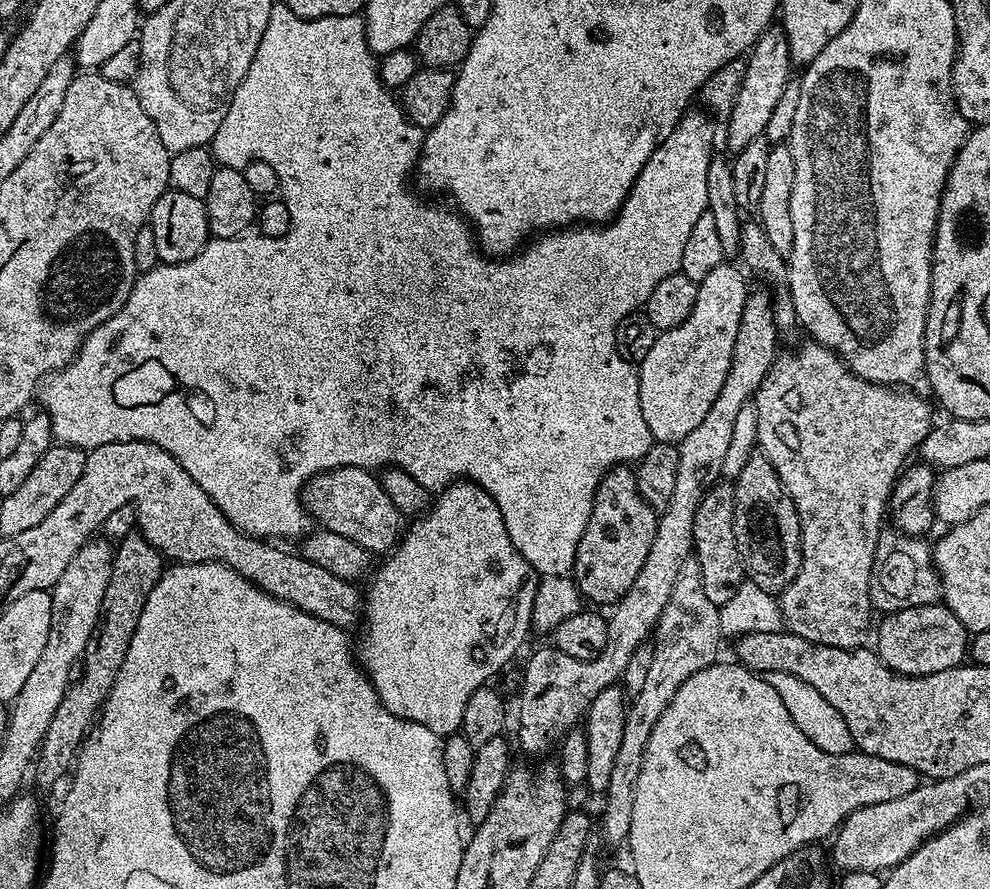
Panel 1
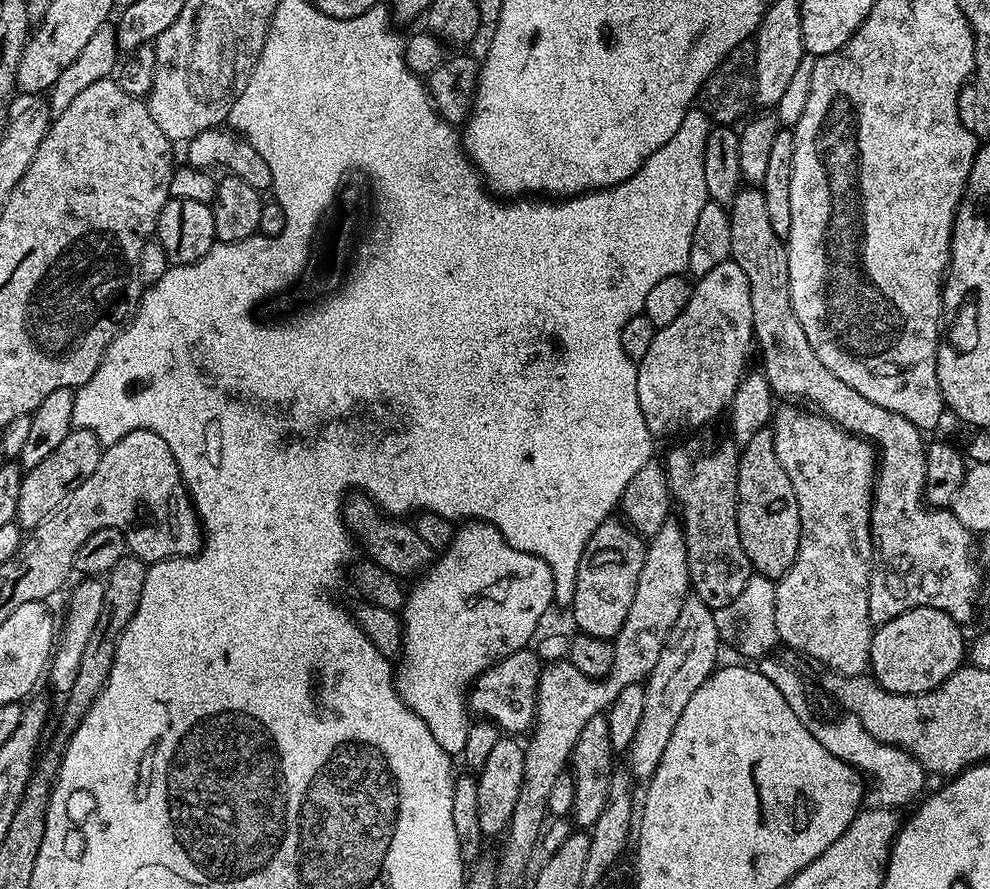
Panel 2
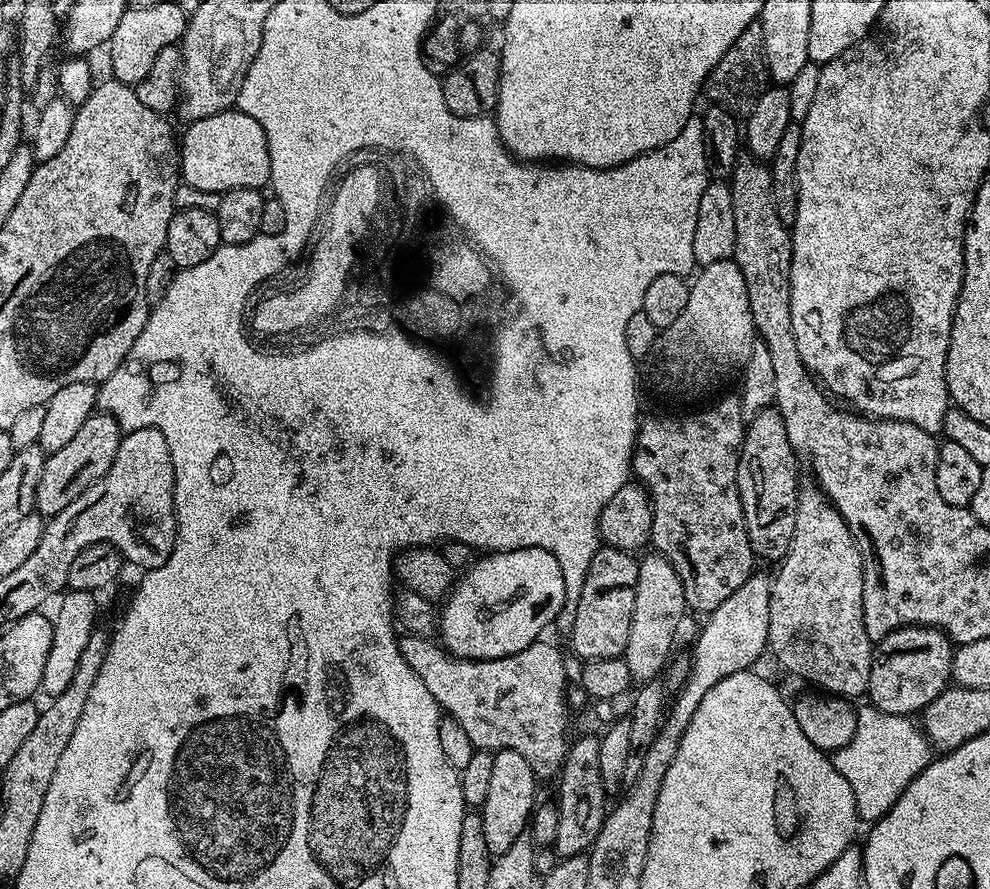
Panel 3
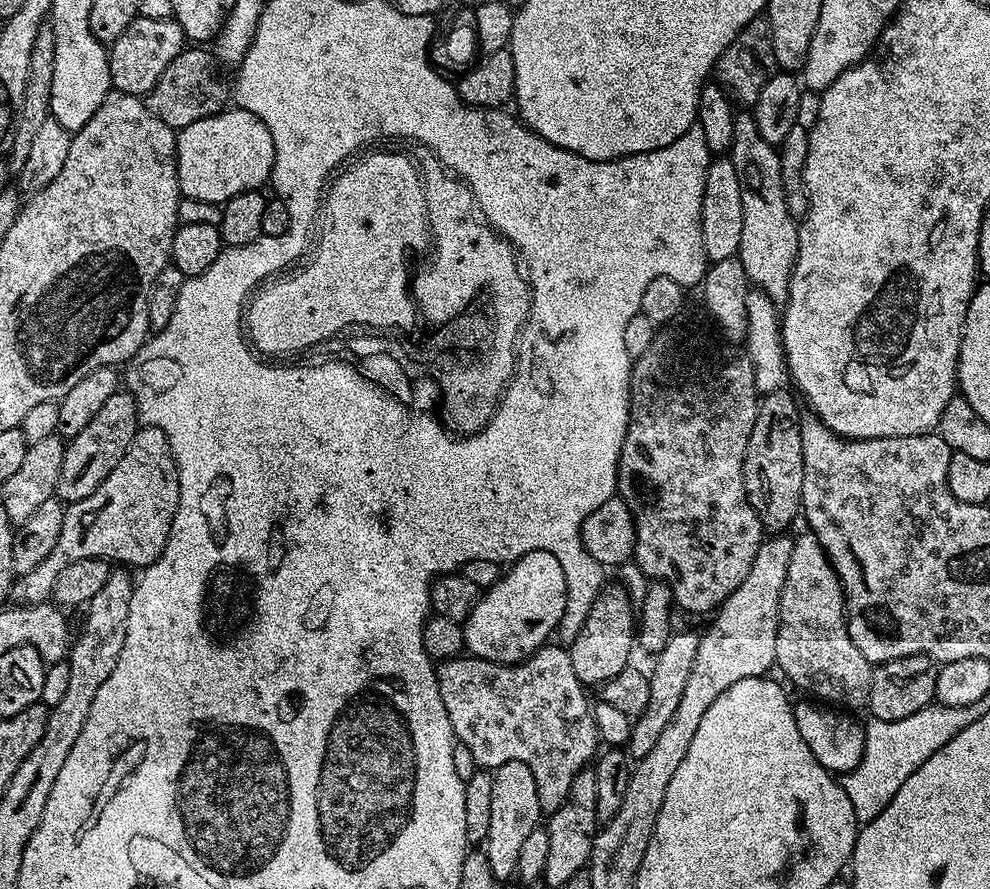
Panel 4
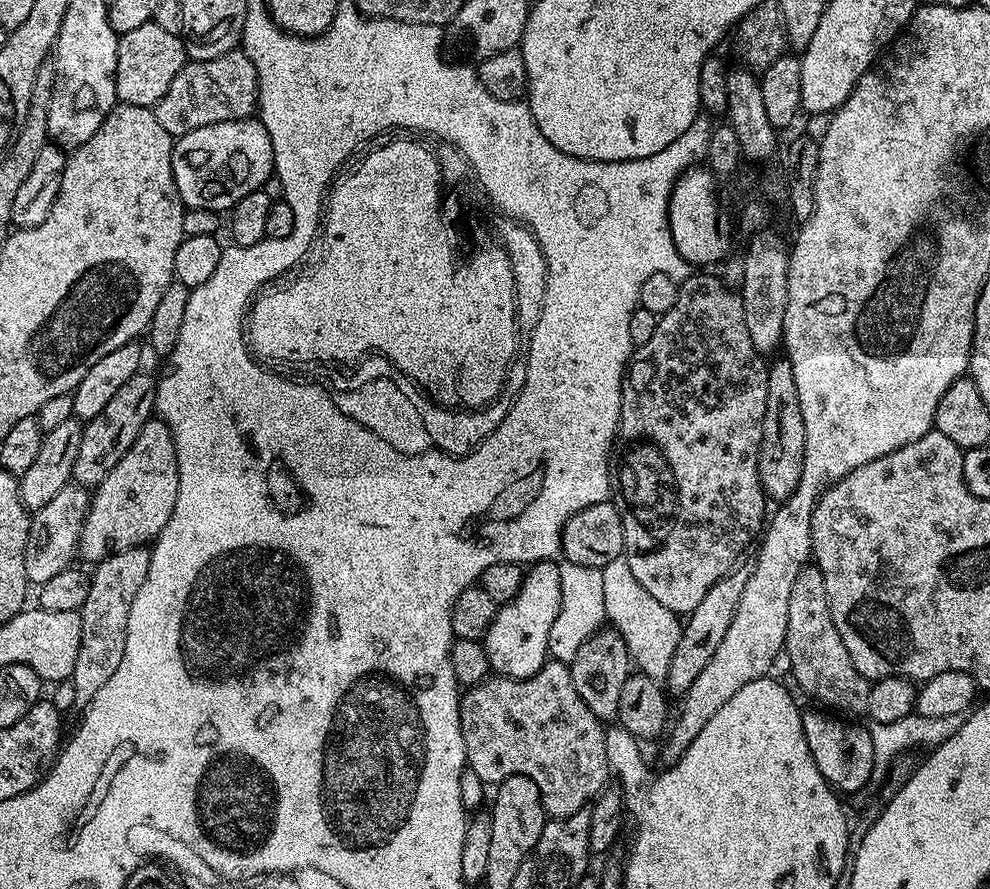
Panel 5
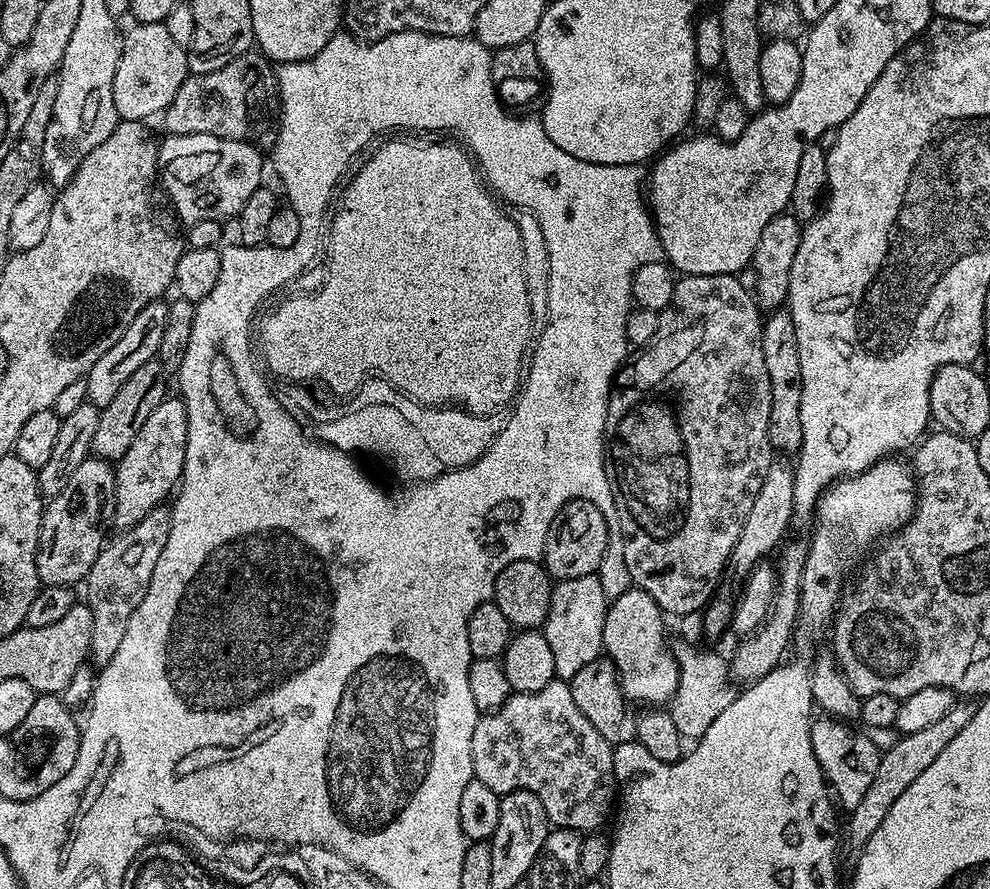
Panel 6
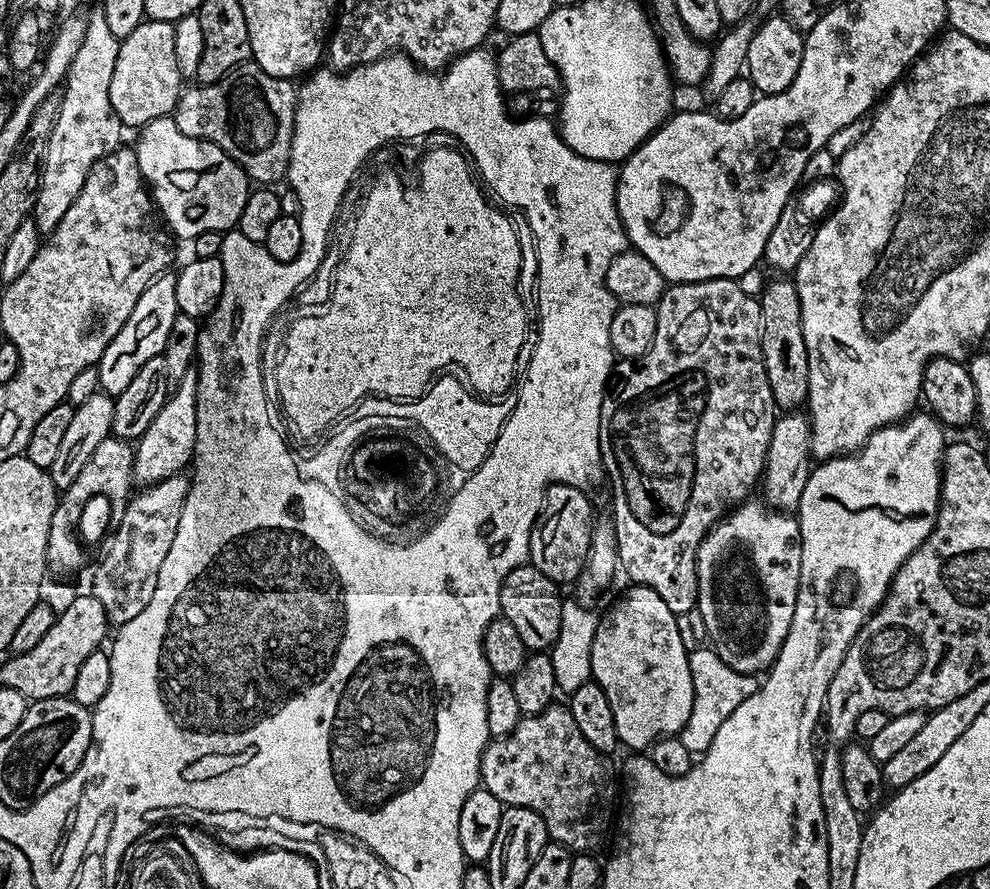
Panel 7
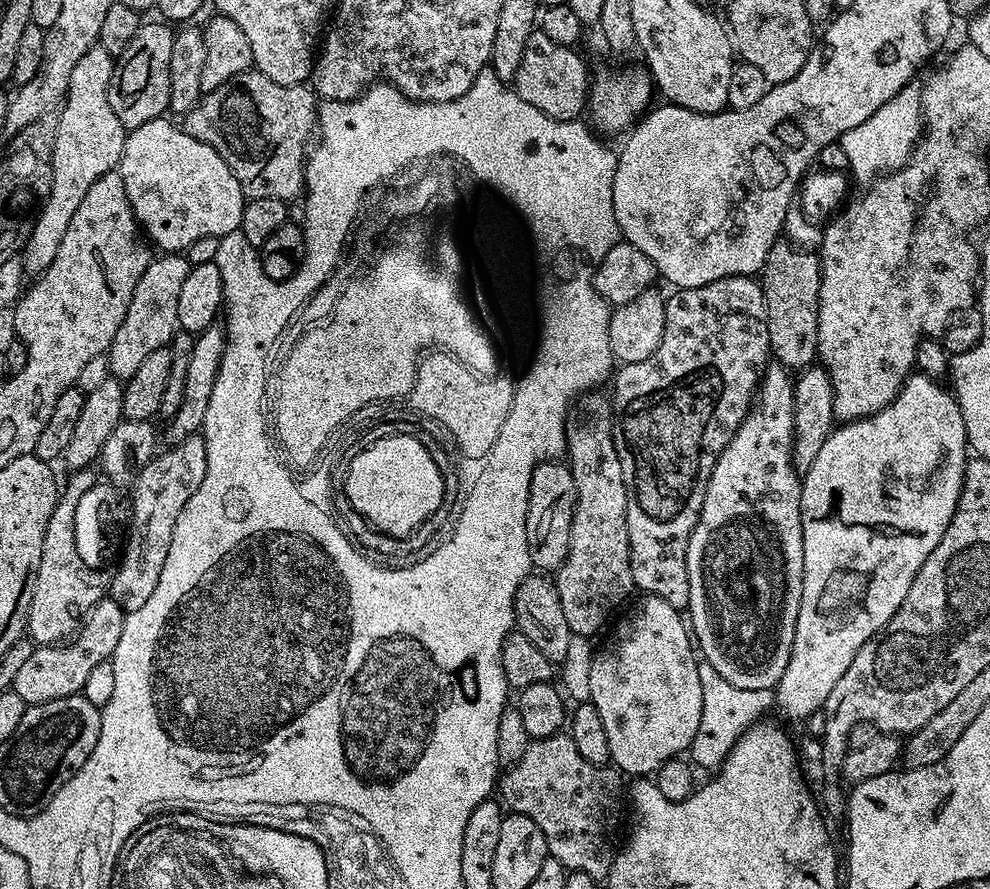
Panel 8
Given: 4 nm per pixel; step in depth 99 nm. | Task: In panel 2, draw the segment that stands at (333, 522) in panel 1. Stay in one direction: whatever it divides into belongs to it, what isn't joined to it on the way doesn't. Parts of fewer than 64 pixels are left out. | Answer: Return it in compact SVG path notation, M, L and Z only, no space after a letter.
M356 494L345 503L344 522L353 537L364 539L364 548L372 563L390 570L390 574L401 578L415 577L423 573L434 559L434 551L417 534L411 523L400 518L393 518L380 511L367 496Z

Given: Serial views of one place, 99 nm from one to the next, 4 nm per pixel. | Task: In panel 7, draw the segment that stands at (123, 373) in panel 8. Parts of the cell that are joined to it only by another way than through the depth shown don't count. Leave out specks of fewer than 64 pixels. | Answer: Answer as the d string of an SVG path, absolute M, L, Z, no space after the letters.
M169 270L161 272L142 290L142 298L138 298L138 306L134 306L134 314L126 318L126 326L114 334L114 342L106 346L99 364L96 365L98 378L100 379L100 391L115 398L130 386L134 374L150 362L150 358L161 355L166 346L166 337L170 335L170 325L178 312L178 298L174 298L174 286L176 285L176 272Z

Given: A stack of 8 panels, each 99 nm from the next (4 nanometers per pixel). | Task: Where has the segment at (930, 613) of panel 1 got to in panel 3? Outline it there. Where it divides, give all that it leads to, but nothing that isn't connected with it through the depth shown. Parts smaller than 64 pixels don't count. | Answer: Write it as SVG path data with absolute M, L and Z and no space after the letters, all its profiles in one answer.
M899 628L875 645L870 682L866 693L871 707L886 714L911 717L923 713L924 707L949 687L954 645L945 632L937 628Z

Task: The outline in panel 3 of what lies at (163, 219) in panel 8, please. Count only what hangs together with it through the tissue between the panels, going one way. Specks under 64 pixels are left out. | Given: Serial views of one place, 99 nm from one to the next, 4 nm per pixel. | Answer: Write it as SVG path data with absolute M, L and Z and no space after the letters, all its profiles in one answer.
M239 110L219 112L187 125L188 140L181 139L180 174L198 190L226 193L243 188L263 189L271 181L270 150L262 126L250 114Z

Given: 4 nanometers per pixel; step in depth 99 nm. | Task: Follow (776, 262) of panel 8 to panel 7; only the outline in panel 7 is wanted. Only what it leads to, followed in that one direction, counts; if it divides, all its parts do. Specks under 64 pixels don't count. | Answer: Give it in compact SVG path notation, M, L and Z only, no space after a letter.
M772 278L764 288L764 293L759 293L760 302L760 329L762 330L762 358L766 362L766 378L770 378L770 390L774 394L774 402L781 413L794 412L803 409L808 403L808 391L810 390L810 362L806 358L806 338L802 338L802 302L798 302L798 290L795 283L788 278Z

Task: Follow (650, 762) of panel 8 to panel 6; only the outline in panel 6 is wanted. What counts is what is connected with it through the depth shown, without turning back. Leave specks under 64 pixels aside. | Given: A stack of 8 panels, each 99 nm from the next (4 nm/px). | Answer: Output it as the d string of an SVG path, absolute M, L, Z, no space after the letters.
M631 586L607 605L603 651L620 673L620 688L625 701L641 706L664 706L681 687L680 667L676 664L670 640L664 637L665 613L646 594Z

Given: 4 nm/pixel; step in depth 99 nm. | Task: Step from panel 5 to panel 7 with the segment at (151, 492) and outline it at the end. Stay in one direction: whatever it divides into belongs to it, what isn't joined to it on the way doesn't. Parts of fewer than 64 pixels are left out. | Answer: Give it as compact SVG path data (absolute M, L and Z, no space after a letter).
M196 368L186 370L182 382L168 393L168 401L154 414L154 422L146 426L139 440L134 444L134 466L132 478L137 485L147 486L162 482L162 478L170 478L183 473L189 467L196 435L198 434L198 374Z

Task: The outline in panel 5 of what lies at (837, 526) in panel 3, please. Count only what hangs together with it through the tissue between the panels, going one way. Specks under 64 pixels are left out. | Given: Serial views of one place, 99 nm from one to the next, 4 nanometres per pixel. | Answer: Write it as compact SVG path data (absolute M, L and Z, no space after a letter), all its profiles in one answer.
M815 566L801 568L790 590L790 618L784 652L792 667L792 676L800 683L801 690L821 700L825 709L852 718L860 718L856 716L863 717L867 713L872 684L862 674L858 674L858 670L854 670L850 653L838 635L838 630L834 630L834 618L830 618L830 602L826 598L826 582Z

